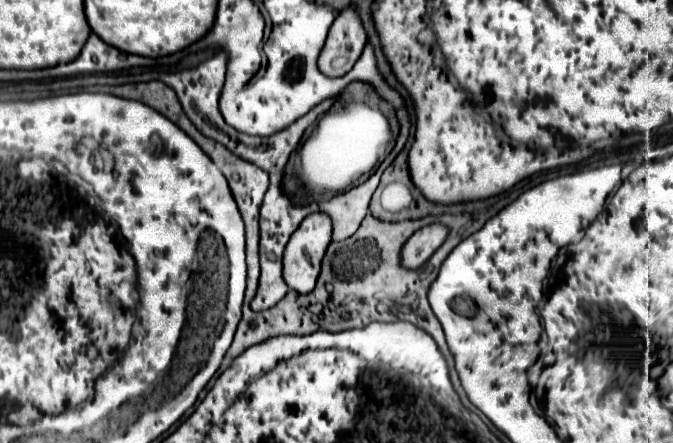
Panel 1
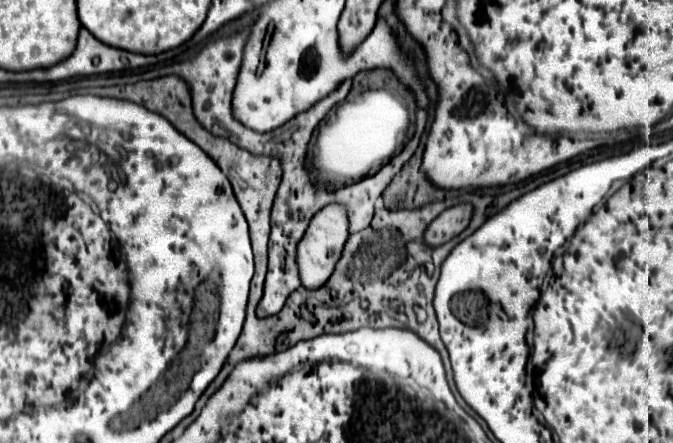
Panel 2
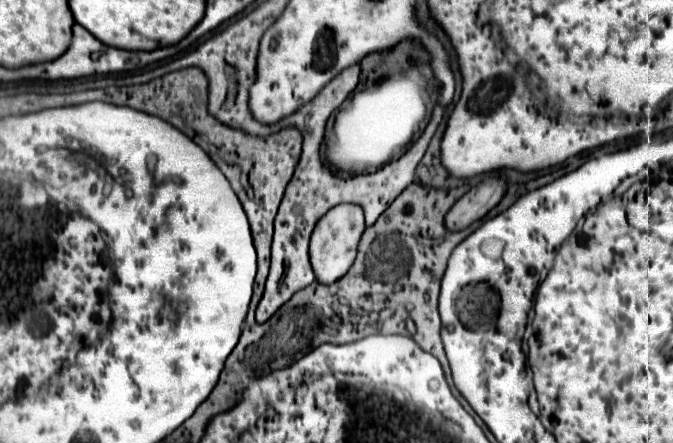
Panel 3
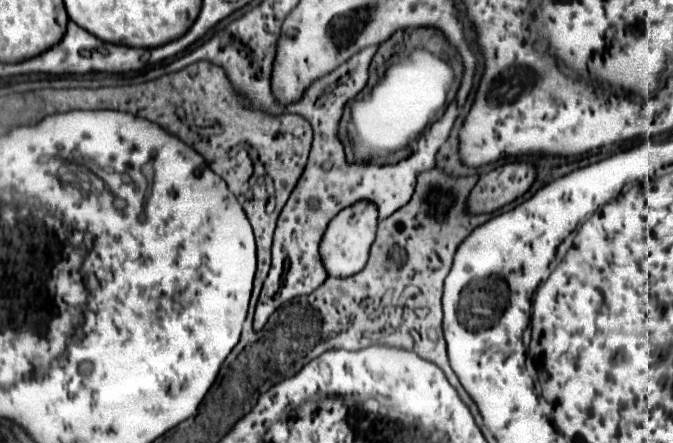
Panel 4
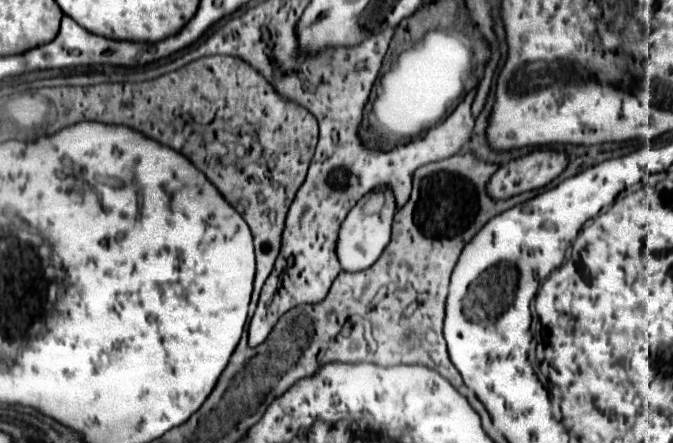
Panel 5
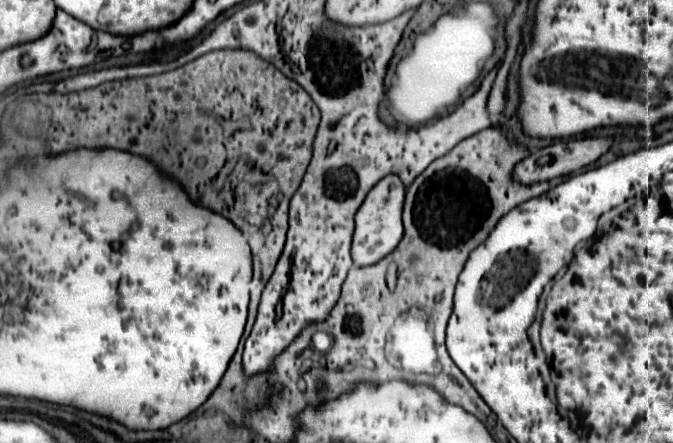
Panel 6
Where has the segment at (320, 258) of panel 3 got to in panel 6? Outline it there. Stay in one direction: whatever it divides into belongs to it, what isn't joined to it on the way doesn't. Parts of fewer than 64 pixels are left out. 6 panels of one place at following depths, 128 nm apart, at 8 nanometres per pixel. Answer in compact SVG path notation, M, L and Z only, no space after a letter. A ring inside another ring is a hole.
M398 176L382 178L366 196L364 204L354 216L354 236L350 256L354 266L372 266L384 256L388 256L396 244L402 240L402 206L404 206L406 188Z

